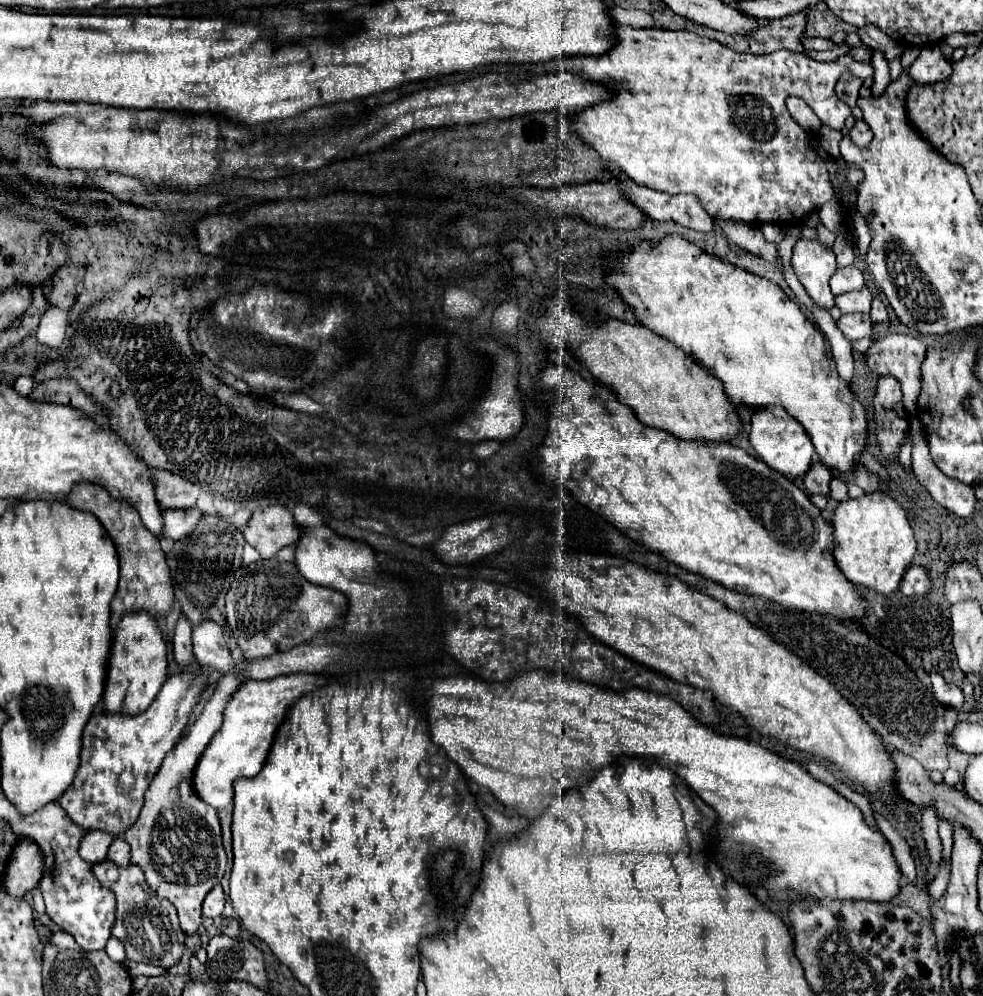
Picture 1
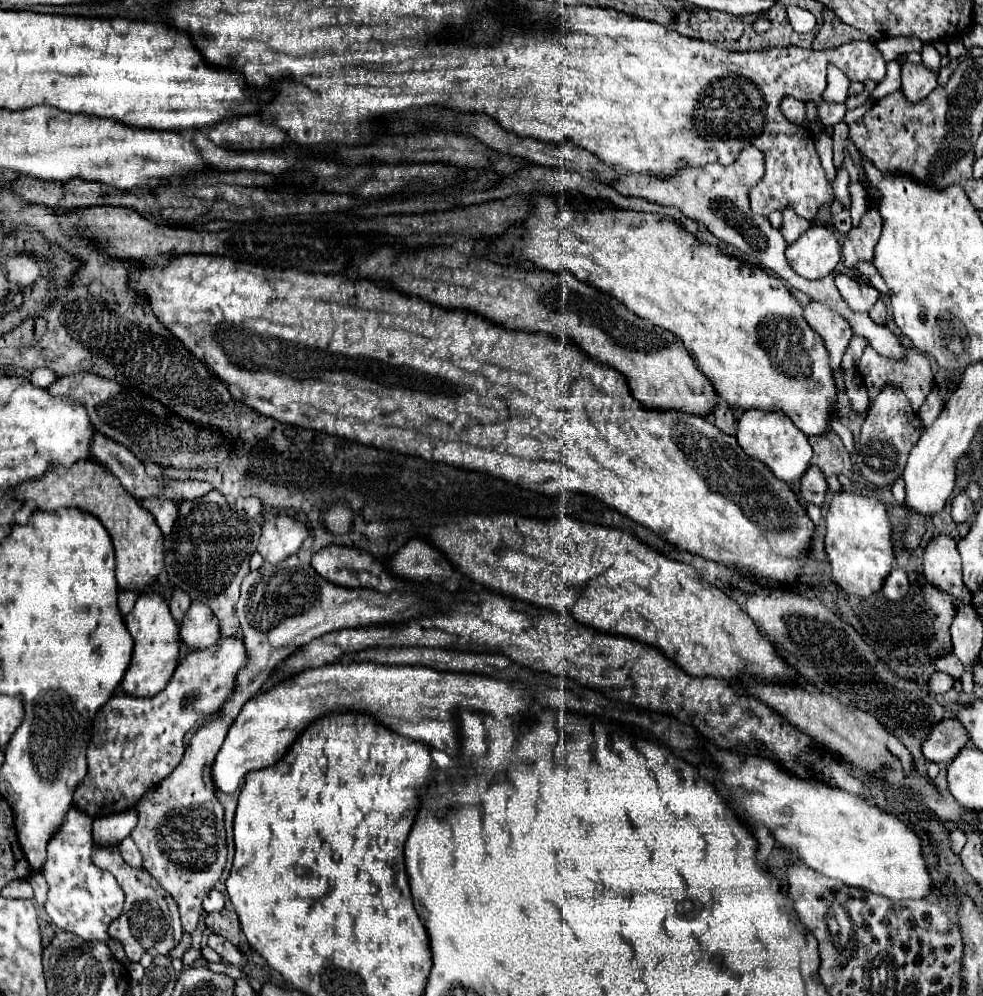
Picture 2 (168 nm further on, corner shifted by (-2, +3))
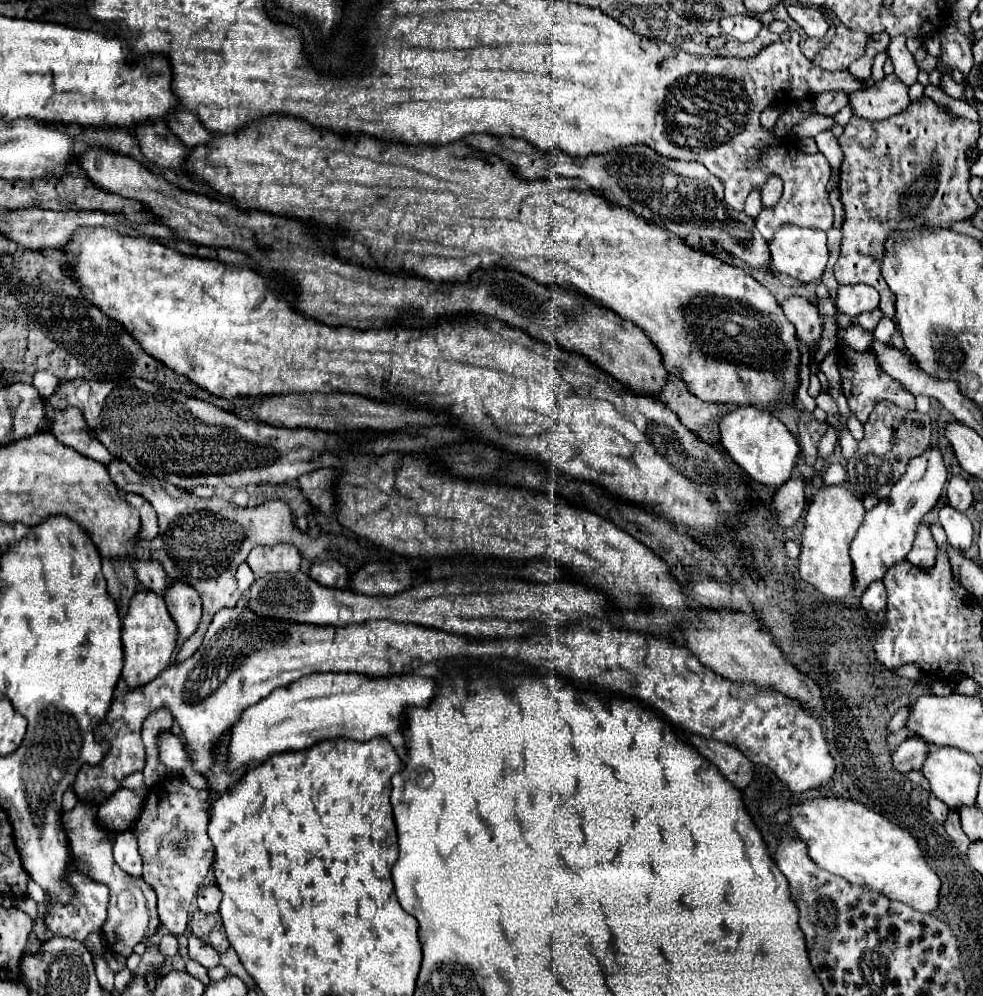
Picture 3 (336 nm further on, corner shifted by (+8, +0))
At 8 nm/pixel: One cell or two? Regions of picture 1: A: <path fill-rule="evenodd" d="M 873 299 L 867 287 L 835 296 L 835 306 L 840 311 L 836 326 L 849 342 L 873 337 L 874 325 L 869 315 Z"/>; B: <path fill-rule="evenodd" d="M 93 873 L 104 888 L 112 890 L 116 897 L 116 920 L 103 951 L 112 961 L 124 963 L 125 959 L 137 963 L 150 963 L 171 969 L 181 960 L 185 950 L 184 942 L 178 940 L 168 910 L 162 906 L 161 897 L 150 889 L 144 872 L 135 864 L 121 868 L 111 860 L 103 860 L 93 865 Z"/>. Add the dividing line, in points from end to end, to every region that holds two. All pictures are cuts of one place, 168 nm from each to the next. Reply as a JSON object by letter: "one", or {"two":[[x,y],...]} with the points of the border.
{"A":{"two":[[868,313],[849,312],[840,314]]},"B":{"two":[[111,937],[115,937],[122,944],[126,958]]}}

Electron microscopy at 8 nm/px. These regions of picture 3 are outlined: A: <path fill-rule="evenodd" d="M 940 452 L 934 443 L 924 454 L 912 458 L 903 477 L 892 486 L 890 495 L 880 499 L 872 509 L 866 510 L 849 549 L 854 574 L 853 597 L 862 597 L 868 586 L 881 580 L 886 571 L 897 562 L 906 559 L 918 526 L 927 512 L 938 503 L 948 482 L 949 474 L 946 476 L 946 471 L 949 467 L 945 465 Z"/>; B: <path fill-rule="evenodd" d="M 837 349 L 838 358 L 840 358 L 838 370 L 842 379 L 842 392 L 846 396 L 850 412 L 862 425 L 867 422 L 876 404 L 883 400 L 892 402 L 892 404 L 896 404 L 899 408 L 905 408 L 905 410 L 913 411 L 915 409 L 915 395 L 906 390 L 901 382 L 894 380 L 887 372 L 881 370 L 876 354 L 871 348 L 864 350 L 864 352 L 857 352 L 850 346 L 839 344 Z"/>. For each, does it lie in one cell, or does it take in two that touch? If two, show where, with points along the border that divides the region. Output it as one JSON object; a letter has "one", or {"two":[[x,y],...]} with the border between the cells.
{"A":"one","B":"one"}

